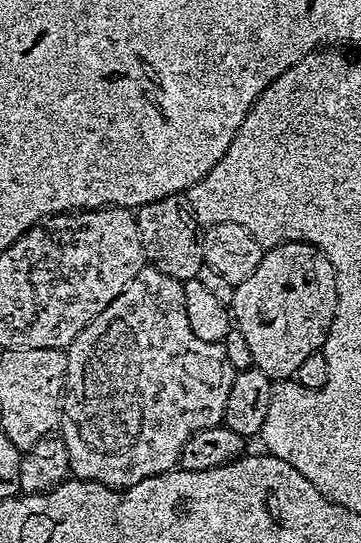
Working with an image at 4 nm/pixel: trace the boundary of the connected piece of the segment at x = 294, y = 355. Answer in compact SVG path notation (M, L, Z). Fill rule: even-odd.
M285 241L281 245L270 246L264 252L261 263L257 263L253 275L235 286L235 298L230 308L233 310L234 328L245 335L249 343L249 355L254 368L265 371L272 379L294 378L297 367L304 359L322 350L329 335L329 327L337 311L337 283L335 268L317 247L304 241Z

